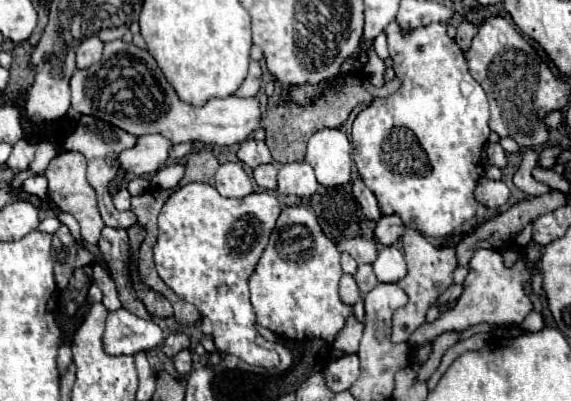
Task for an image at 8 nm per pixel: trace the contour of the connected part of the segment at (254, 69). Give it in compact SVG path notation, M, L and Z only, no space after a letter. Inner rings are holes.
M251 61L249 65L249 75L245 77L243 85L235 91L237 97L255 97L261 87L261 67L257 61Z

